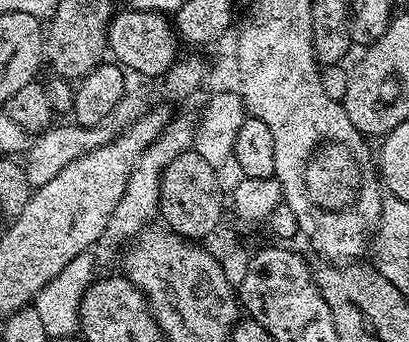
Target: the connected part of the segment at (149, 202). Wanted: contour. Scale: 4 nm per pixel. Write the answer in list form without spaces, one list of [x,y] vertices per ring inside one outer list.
[[[186,116],[169,119],[167,127],[162,134],[143,152],[138,158],[134,170],[131,171],[130,178],[127,179],[126,190],[114,206],[114,214],[110,214],[110,222],[106,222],[106,230],[98,238],[94,245],[94,256],[97,261],[108,260],[112,256],[112,251],[116,248],[116,243],[125,236],[131,238],[143,228],[149,227],[157,219],[160,207],[160,178],[166,166],[178,156],[189,151],[195,143],[195,121]]]

